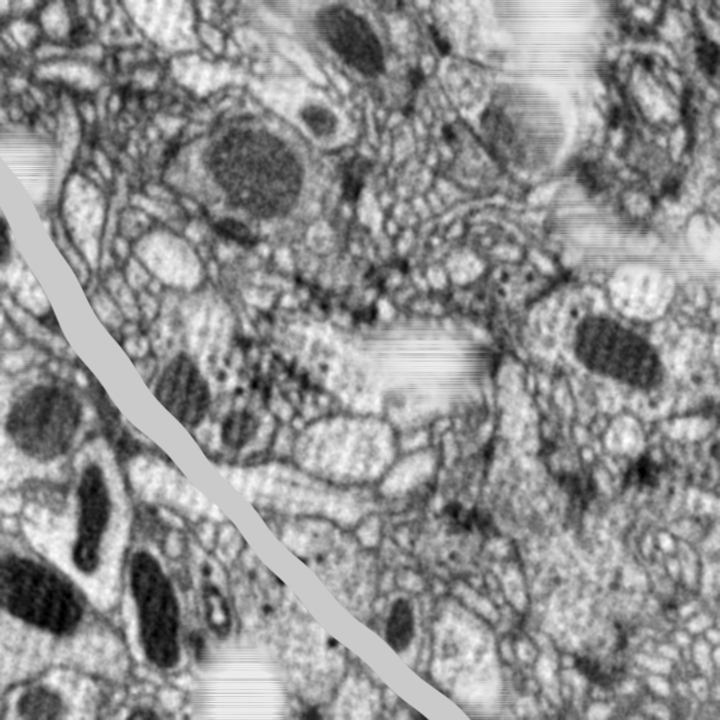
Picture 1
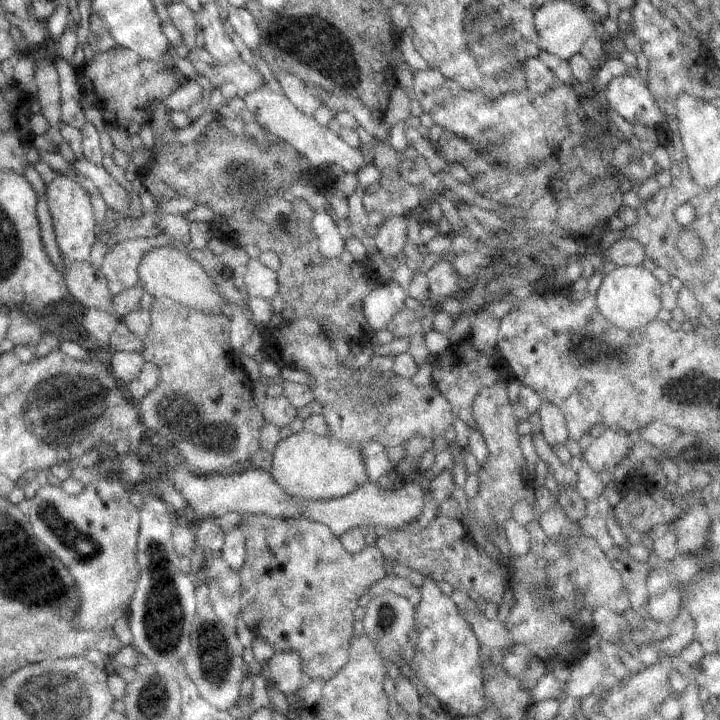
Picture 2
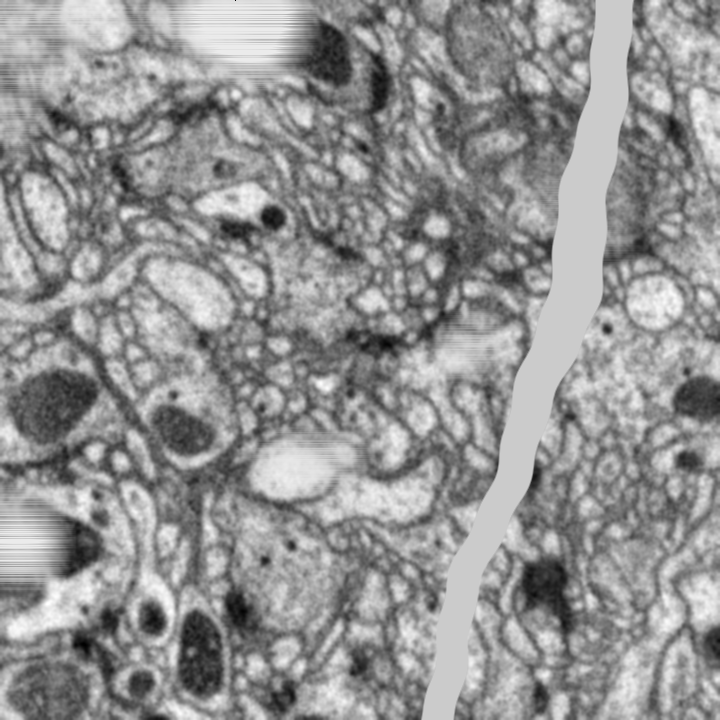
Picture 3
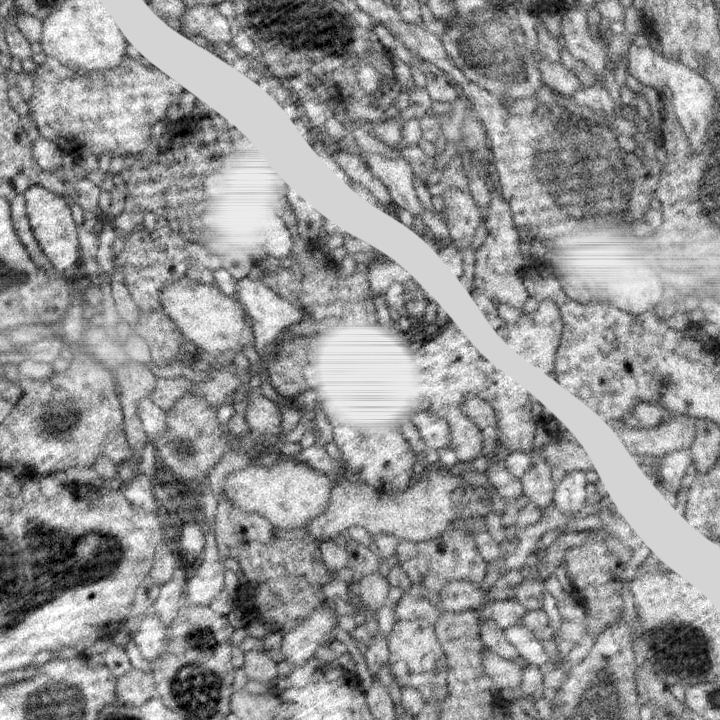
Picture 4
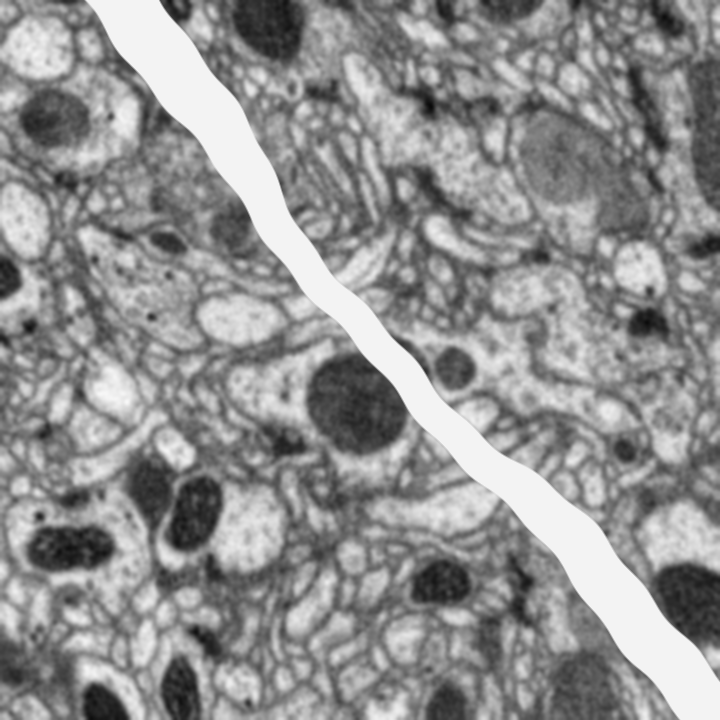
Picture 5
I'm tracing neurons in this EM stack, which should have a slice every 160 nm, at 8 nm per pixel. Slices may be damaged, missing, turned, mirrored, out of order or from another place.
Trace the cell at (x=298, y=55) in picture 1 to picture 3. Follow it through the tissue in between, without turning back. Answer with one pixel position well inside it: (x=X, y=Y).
(x=301, y=111)

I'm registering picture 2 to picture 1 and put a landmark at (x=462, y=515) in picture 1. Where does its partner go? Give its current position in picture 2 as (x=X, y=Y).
(x=445, y=529)

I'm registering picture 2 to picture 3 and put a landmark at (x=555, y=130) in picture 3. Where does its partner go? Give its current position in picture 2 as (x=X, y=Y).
(x=572, y=135)

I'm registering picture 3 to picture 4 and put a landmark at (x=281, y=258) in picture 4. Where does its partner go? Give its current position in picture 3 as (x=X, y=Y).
(x=287, y=242)

